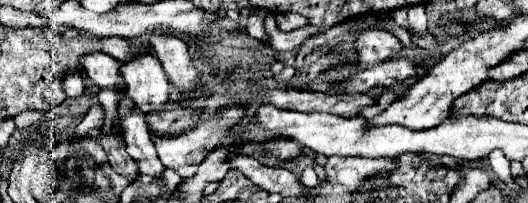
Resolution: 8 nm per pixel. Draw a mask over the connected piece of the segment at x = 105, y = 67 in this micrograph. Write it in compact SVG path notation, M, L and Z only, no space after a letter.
M85 54L79 58L79 68L99 86L99 88L117 88L123 98L127 98L125 82L121 78L121 62L107 54Z

